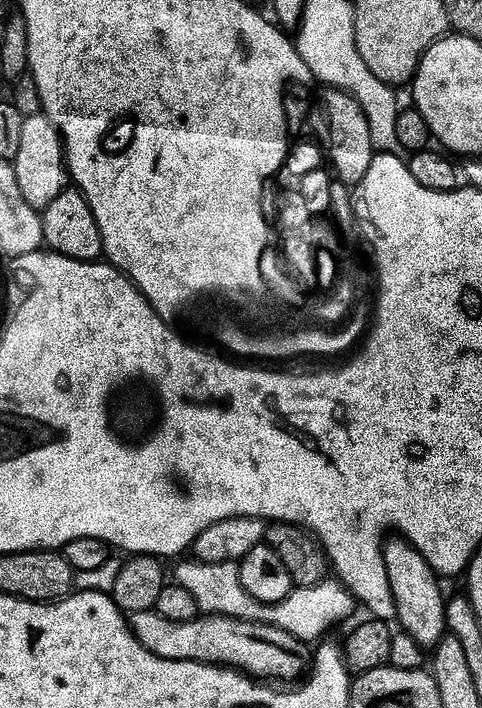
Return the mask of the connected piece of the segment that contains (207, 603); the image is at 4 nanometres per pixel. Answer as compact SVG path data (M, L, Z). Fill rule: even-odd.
M191 562L192 564L180 564L176 568L176 576L174 576L175 583L180 584L182 587L185 587L186 590L190 592L194 596L194 600L197 602L197 606L201 613L207 614L209 616L229 616L231 619L238 619L238 620L249 620L249 621L260 621L264 624L272 624L274 627L281 628L284 631L288 631L290 635L294 635L297 639L301 642L311 642L310 640L319 641L321 638L319 636L324 636L327 634L328 631L331 630L335 624L340 624L343 620L348 620L352 616L352 611L355 608L358 608L358 601L355 600L352 596L352 593L348 591L347 588L344 587L343 584L340 583L339 580L335 578L329 578L327 580L323 580L318 586L310 586L309 588L296 588L293 592L289 594L282 601L281 604L260 604L254 598L250 598L250 594L246 594L246 590L242 586L242 582L240 581L240 570L236 564L201 564L199 562Z

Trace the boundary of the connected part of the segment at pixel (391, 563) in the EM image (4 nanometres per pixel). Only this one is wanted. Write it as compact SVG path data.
M403 538L392 539L384 545L384 561L390 578L390 590L396 603L396 620L403 632L414 638L414 642L421 644L425 650L435 649L449 631L446 595L440 589L441 577L410 541Z

